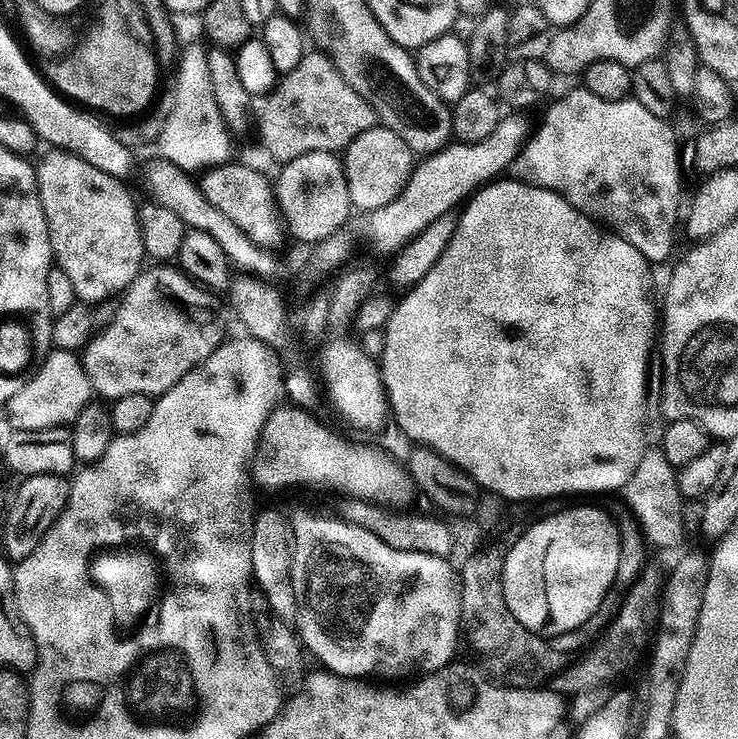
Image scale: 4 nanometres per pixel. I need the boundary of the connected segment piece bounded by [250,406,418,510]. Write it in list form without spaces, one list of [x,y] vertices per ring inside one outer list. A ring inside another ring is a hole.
[[[277,406],[262,426],[256,456],[252,460],[250,475],[255,487],[296,488],[299,484],[317,484],[320,488],[333,488],[345,492],[345,497],[380,504],[387,510],[404,510],[418,496],[408,469],[392,456],[387,456],[372,444],[359,444],[331,432],[311,416],[307,407]]]

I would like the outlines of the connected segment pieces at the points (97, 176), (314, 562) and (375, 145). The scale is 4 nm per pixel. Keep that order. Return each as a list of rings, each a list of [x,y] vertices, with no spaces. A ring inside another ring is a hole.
[[[52,148],[48,150],[48,153],[41,158],[40,165],[38,163],[35,165],[34,171],[36,173],[36,193],[40,196],[40,205],[44,211],[46,226],[48,227],[48,241],[52,247],[52,259],[55,267],[62,270],[66,284],[72,287],[73,294],[71,293],[71,295],[75,297],[77,301],[83,302],[89,306],[95,305],[101,300],[112,300],[113,298],[119,297],[124,289],[131,284],[134,277],[141,272],[142,265],[146,260],[144,247],[142,246],[142,238],[140,237],[140,227],[136,221],[137,201],[132,201],[131,194],[120,185],[123,183],[121,183],[117,177],[106,174],[94,166],[90,166],[90,162],[86,162],[82,158],[75,156],[74,153],[66,152],[62,148]]]
[[[296,512],[291,513],[290,523],[292,526],[292,585],[294,586],[294,598],[296,599],[296,618],[294,621],[295,631],[298,633],[300,638],[300,643],[309,653],[313,652],[318,659],[321,660],[323,667],[330,672],[337,672],[340,676],[355,676],[357,678],[380,678],[376,676],[385,676],[385,681],[396,682],[399,676],[408,676],[404,678],[419,678],[429,672],[437,672],[440,668],[447,668],[453,663],[454,657],[452,655],[456,652],[456,643],[459,645],[462,640],[462,631],[459,628],[460,622],[460,585],[458,583],[458,572],[453,566],[452,560],[442,557],[435,556],[429,552],[411,552],[410,550],[394,550],[394,546],[386,546],[386,542],[382,542],[382,538],[378,538],[378,534],[370,534],[370,530],[362,530],[362,526],[354,526],[353,524],[348,524],[343,518],[336,518],[336,520],[331,520],[328,516],[314,516],[310,512]]]
[[[377,126],[362,130],[354,142],[345,148],[342,161],[346,186],[349,187],[349,202],[353,209],[361,208],[361,213],[371,214],[378,206],[386,206],[402,194],[406,182],[414,171],[414,153],[394,134],[394,130]]]

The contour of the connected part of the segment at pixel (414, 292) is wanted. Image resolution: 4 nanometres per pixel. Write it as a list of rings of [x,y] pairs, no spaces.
[[[497,178],[468,197],[456,218],[454,238],[442,258],[430,266],[426,278],[403,293],[384,325],[383,348],[378,357],[388,393],[391,419],[416,446],[433,448],[451,464],[457,464],[485,493],[503,496],[505,501],[567,497],[567,492],[612,492],[623,489],[634,466],[646,450],[644,444],[644,399],[650,395],[648,366],[658,336],[658,308],[652,305],[652,276],[648,259],[630,242],[570,206],[566,198],[515,178]]]

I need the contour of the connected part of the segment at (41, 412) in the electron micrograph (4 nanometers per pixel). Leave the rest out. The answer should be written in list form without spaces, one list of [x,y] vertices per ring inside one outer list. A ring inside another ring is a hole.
[[[61,348],[49,353],[49,356],[37,366],[36,373],[21,388],[13,390],[12,397],[8,400],[9,429],[18,432],[43,432],[59,429],[59,424],[71,425],[77,414],[93,399],[94,393],[84,373],[81,357],[75,352],[67,352]]]

